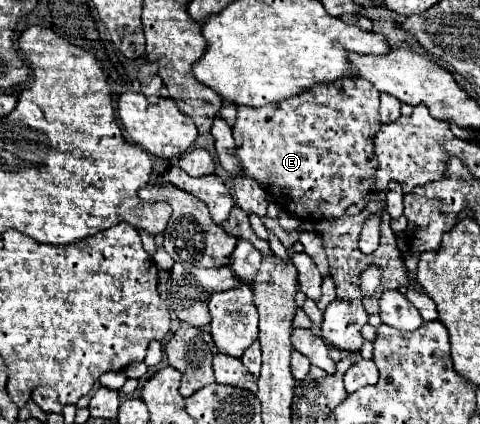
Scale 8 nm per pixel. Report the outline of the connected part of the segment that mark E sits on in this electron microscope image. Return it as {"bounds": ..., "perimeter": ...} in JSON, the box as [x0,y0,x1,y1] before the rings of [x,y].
{"bounds":[232,77,380,223],"perimeter":[[[354,77],[330,83],[330,87],[302,91],[302,95],[284,99],[282,103],[270,103],[266,107],[238,107],[238,119],[232,133],[236,139],[236,159],[242,165],[242,173],[264,185],[274,203],[300,221],[316,223],[324,217],[346,215],[350,205],[370,199],[374,191],[374,135],[380,129],[378,97],[380,93],[370,81]]]}

